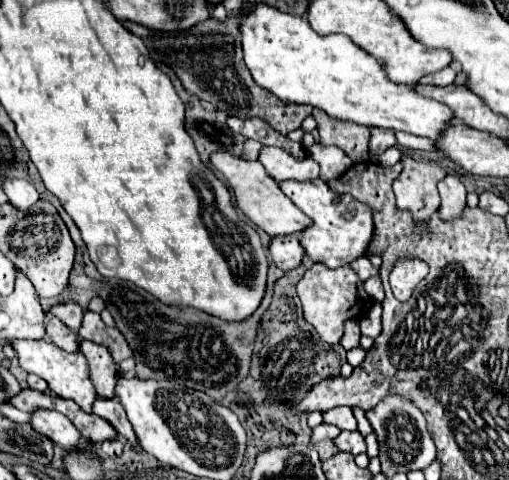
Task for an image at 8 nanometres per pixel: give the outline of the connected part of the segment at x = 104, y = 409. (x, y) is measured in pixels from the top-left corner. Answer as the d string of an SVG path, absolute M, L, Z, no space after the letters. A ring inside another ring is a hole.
M100 397L100 399L94 403L94 413L96 413L98 417L106 419L106 421L116 429L118 437L124 437L124 439L132 445L132 449L138 451L138 441L136 441L134 429L132 429L132 425L130 425L130 421L126 419L126 411L124 411L124 407L120 405L118 399L102 399L102 397Z

